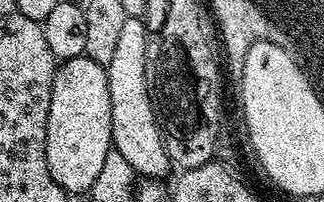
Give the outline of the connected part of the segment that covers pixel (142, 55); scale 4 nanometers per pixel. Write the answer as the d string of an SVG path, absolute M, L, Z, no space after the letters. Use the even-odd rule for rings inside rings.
M128 18L123 24L111 64L107 68L107 80L111 92L111 132L113 149L123 156L133 169L134 175L145 180L161 180L171 170L169 153L157 126L153 101L147 84L147 36L145 23L140 18Z

